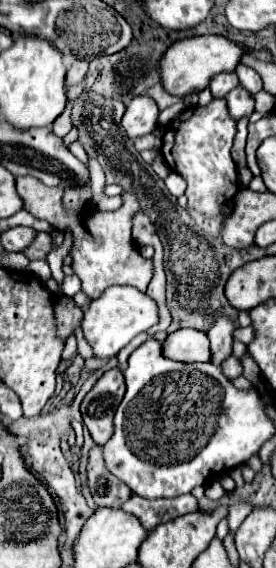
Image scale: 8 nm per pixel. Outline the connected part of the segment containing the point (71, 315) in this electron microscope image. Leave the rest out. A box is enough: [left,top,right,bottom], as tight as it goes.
[56,296,82,338]

